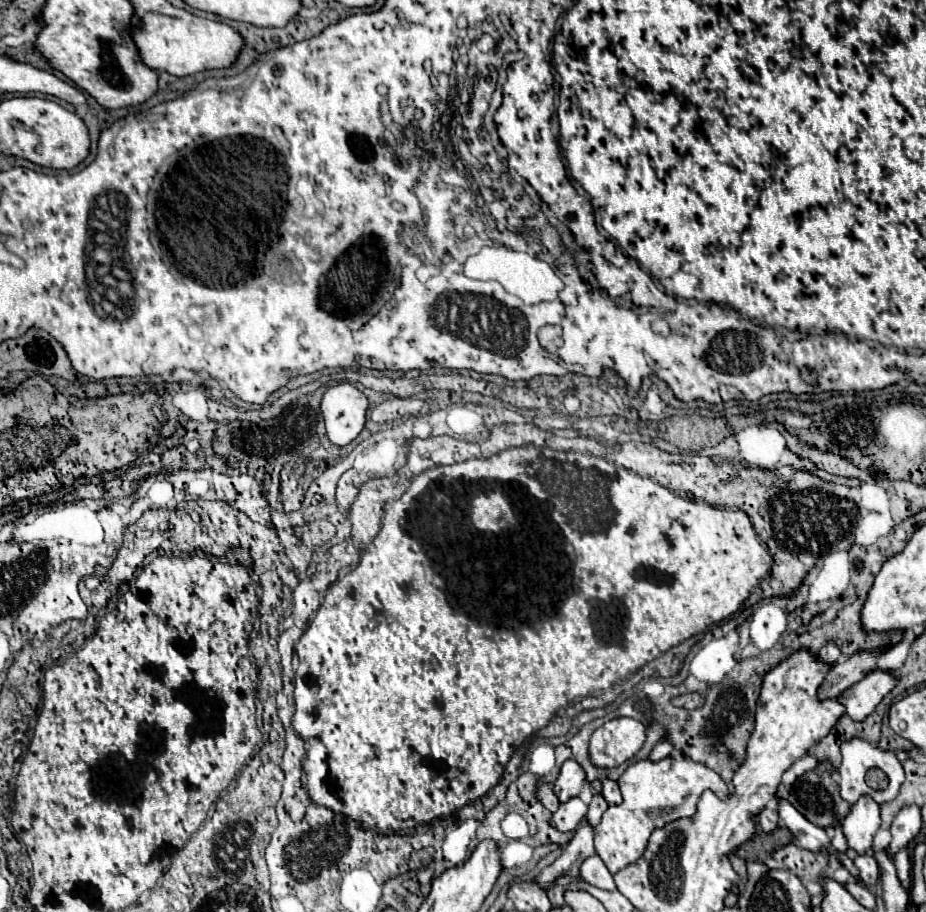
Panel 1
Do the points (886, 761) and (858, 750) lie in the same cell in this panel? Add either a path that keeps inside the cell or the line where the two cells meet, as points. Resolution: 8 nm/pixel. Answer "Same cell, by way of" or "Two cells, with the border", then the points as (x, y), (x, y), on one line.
Same cell, by way of (872, 755)

